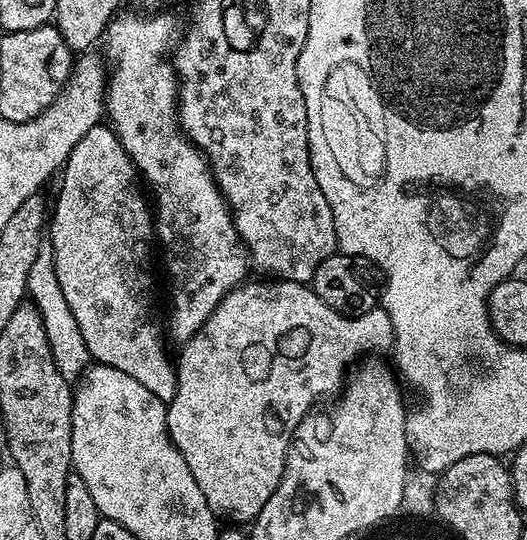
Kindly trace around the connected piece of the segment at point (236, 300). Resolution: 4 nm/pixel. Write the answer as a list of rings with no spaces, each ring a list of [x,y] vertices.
[[[276,278],[261,279],[265,280],[259,281],[258,284],[245,282],[231,289],[219,302],[219,306],[215,306],[215,310],[209,315],[207,322],[203,322],[200,330],[180,345],[181,353],[175,356],[177,389],[175,398],[168,401],[167,404],[167,426],[170,438],[183,454],[183,458],[187,458],[187,466],[191,466],[191,475],[195,478],[195,482],[199,482],[199,490],[203,490],[203,498],[207,498],[207,506],[211,506],[213,515],[218,518],[226,516],[229,519],[226,521],[229,522],[241,522],[237,520],[252,522],[259,514],[259,510],[263,510],[263,506],[267,506],[267,498],[271,498],[271,494],[275,494],[275,490],[283,478],[285,455],[289,452],[293,431],[299,426],[302,418],[314,411],[313,403],[320,396],[331,395],[330,397],[332,397],[334,394],[340,393],[343,381],[347,376],[347,369],[354,362],[360,361],[370,354],[385,354],[381,352],[390,351],[393,348],[391,318],[384,308],[375,306],[366,316],[342,316],[341,313],[331,310],[331,306],[327,306],[327,302],[323,302],[323,298],[319,298],[319,294],[315,294],[309,284]]]

